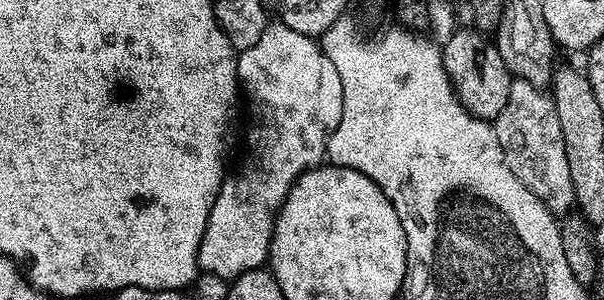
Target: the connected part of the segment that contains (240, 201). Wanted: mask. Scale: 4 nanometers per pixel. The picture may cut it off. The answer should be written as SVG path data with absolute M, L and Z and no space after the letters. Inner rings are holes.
M271 21L265 33L261 33L257 45L249 45L249 49L239 51L237 58L245 111L247 107L247 152L239 168L236 171L234 168L224 178L205 225L205 237L201 237L199 246L200 268L228 281L246 271L258 271L268 262L279 210L300 175L324 162L327 136L341 121L343 112L343 90L337 65L329 61L322 46L312 36L297 33L297 29L289 29L289 25L282 21Z

